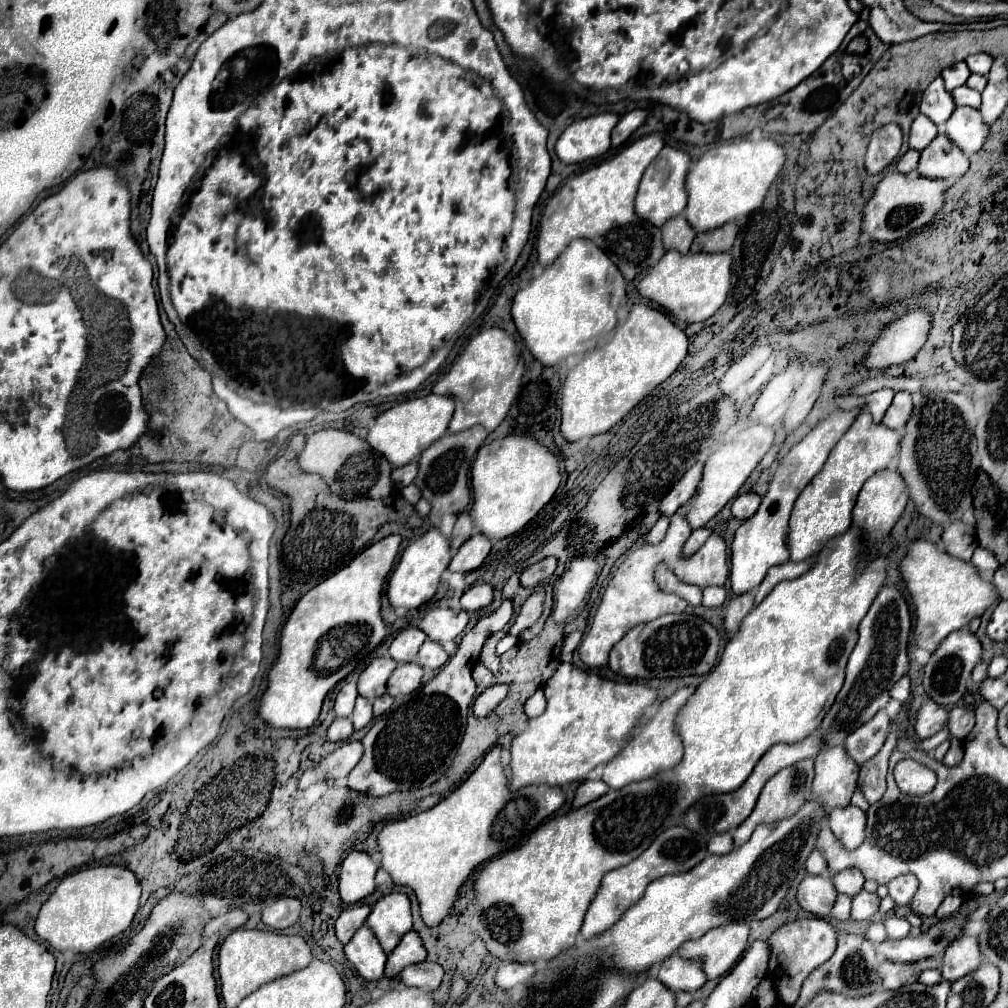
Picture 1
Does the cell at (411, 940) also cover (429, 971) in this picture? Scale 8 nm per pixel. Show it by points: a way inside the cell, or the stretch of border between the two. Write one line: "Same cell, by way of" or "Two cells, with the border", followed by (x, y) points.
Two cells, with the border (400, 975), (402, 973), (402, 970), (405, 970), (408, 966), (413, 966), (414, 964), (421, 964), (422, 962), (425, 962), (427, 959)

